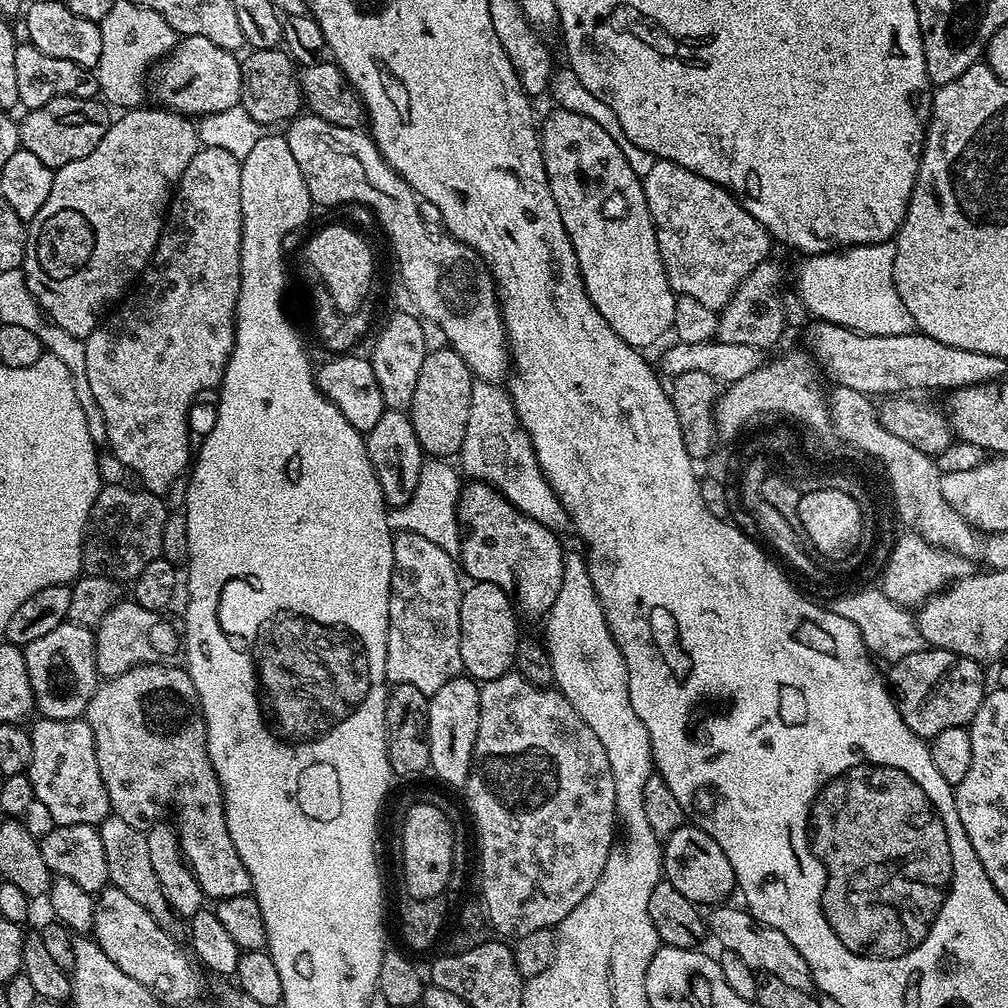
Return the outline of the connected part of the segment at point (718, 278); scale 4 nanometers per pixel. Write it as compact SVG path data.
M657 160L654 166L650 166L650 174L642 178L642 183L656 227L658 250L673 292L717 310L726 307L732 301L736 287L748 277L750 270L769 259L770 237L766 229L736 201L731 192L669 160Z

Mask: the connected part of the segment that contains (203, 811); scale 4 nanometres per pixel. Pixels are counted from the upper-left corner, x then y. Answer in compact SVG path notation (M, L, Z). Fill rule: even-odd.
M140 664L105 679L97 687L88 703L86 719L90 730L94 730L98 770L110 798L112 812L122 818L122 822L130 822L130 826L147 829L163 817L160 815L171 804L176 807L175 823L178 825L180 837L180 854L190 866L194 878L198 878L209 901L222 900L226 896L247 896L252 891L252 879L242 858L238 858L238 850L234 850L234 842L230 838L228 819L224 813L222 786L208 757L206 726L203 722L198 723L198 690L194 690L194 682L183 667L172 667L168 664ZM180 720L184 720L186 731L192 732L196 728L196 756L160 756L158 749L151 748L152 740L158 739L163 732L174 731Z

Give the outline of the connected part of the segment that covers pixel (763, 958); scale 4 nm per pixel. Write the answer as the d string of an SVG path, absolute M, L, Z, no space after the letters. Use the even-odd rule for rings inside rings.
M716 906L707 913L706 928L712 936L721 945L719 946L725 952L738 954L746 966L750 966L758 974L782 978L790 986L795 986L797 990L806 990L812 992L814 985L810 966L806 966L806 958L794 950L790 938L778 930L774 930L765 924L759 924L748 911L743 907L728 908L729 906Z

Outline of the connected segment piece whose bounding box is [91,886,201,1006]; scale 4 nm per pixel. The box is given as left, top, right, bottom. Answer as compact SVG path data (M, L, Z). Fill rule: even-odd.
M108 886L95 897L95 902L96 913L91 935L106 958L114 962L114 966L119 966L124 973L130 974L130 978L142 982L146 990L156 995L157 1001L164 1003L165 1000L168 1004L184 1006L201 995L201 969L190 955L189 949L185 945L184 949L182 945L176 944L175 938L171 936L173 933L163 928L146 909L138 906L134 898L122 894L122 890Z

